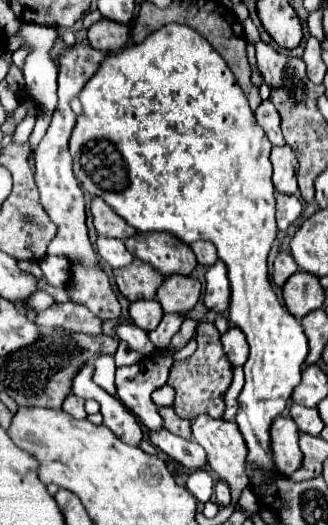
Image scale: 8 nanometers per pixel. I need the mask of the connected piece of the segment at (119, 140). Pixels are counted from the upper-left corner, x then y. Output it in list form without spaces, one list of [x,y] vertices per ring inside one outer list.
[[[166,24],[154,34],[150,34],[142,44],[128,46],[112,56],[108,56],[98,72],[94,74],[92,80],[84,86],[80,92],[80,102],[82,102],[82,114],[76,120],[76,126],[70,136],[70,154],[74,158],[74,176],[78,178],[82,190],[90,192],[92,196],[100,196],[106,204],[110,204],[130,226],[138,232],[162,231],[172,232],[178,236],[182,242],[192,244],[196,240],[210,240],[218,248],[218,258],[226,264],[228,268],[228,278],[230,278],[230,288],[232,288],[232,298],[230,298],[230,308],[228,308],[228,318],[234,326],[238,326],[250,344],[250,356],[244,364],[244,374],[246,374],[246,384],[244,390],[238,398],[238,412],[236,412],[236,424],[244,436],[244,442],[248,446],[248,458],[246,464],[252,466],[250,470],[250,484],[252,486],[262,486],[272,478],[272,474],[278,474],[274,462],[272,462],[272,448],[270,448],[270,426],[276,416],[280,416],[286,408],[286,402],[292,394],[292,390],[300,384],[300,368],[306,360],[308,354],[308,340],[304,340],[304,332],[300,326],[300,320],[296,320],[282,304],[278,302],[272,284],[268,282],[268,266],[266,258],[272,248],[272,242],[276,238],[276,220],[274,220],[274,186],[272,186],[272,164],[270,164],[270,148],[272,144],[268,142],[264,130],[258,126],[254,112],[248,106],[248,100],[244,92],[240,90],[232,70],[226,66],[224,58],[192,28],[184,24]]]

